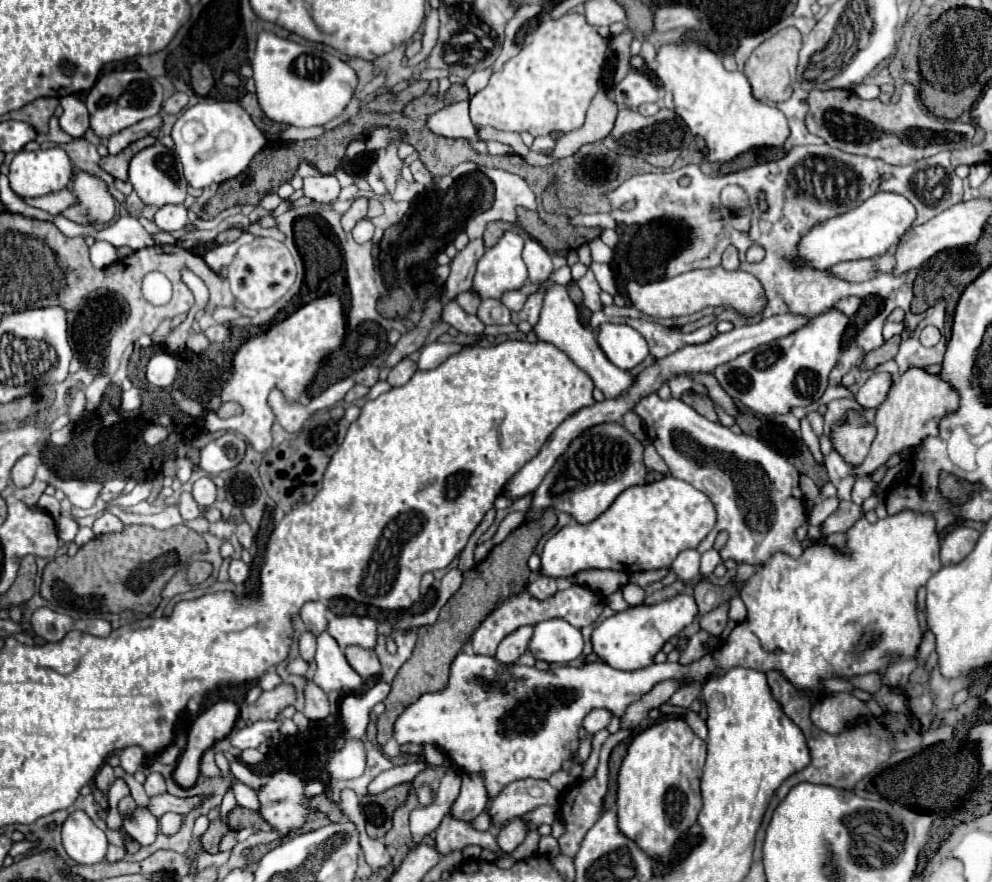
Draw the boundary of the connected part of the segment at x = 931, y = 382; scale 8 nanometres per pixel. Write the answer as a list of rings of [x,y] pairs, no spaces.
[[[910,368],[908,372],[904,372],[900,378],[894,380],[886,400],[878,408],[878,414],[874,418],[878,434],[862,466],[854,468],[856,476],[868,476],[878,466],[882,466],[892,454],[898,454],[902,448],[918,446],[926,436],[936,436],[938,422],[942,420],[942,416],[946,416],[956,408],[958,408],[958,394],[938,376],[926,374],[922,368]]]

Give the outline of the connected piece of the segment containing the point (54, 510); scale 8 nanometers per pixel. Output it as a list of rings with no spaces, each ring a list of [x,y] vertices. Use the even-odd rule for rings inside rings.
[[[42,494],[40,500],[38,500],[38,508],[46,514],[50,514],[54,520],[58,520],[60,516],[60,502],[54,498],[54,496],[48,496],[48,494]]]

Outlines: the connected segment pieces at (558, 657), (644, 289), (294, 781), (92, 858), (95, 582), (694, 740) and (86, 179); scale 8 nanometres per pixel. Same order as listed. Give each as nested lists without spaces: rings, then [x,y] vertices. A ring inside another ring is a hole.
[[[562,618],[540,622],[530,640],[530,650],[534,656],[550,664],[576,660],[582,654],[582,646],[582,632]]]
[[[722,266],[708,268],[708,270],[692,270],[686,274],[680,274],[676,278],[664,278],[660,282],[652,282],[646,286],[640,286],[638,282],[628,284],[628,294],[632,304],[646,316],[658,316],[658,318],[674,318],[674,316],[686,316],[694,314],[706,306],[724,306],[734,308],[744,316],[760,314],[766,298],[762,284],[748,272],[734,270],[728,272]]]
[[[280,770],[268,778],[268,784],[258,790],[260,814],[272,824],[280,834],[288,834],[294,828],[300,828],[312,810],[306,806],[304,798],[304,778],[300,774]]]
[[[72,812],[62,824],[62,844],[68,856],[78,864],[96,864],[106,856],[108,840],[96,822],[84,812]]]
[[[124,526],[122,532],[96,536],[72,558],[58,556],[48,562],[42,572],[40,596],[54,606],[80,610],[88,616],[122,610],[152,614],[160,604],[160,590],[198,548],[206,548],[204,538],[186,526],[170,530]]]
[[[668,718],[636,734],[618,772],[618,826],[648,856],[670,862],[676,842],[696,822],[702,808],[700,778],[706,744],[682,718]]]
[[[74,170],[70,192],[76,196],[76,202],[62,210],[64,218],[76,224],[108,224],[114,220],[116,200],[100,176]]]

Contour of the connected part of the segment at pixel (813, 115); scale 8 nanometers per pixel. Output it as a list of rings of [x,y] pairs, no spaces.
[[[908,88],[896,104],[882,104],[878,98],[862,100],[852,90],[812,90],[808,96],[808,130],[820,136],[828,146],[848,154],[880,158],[888,164],[906,166],[942,150],[960,150],[970,146],[976,126],[962,120],[940,120],[932,116]]]

